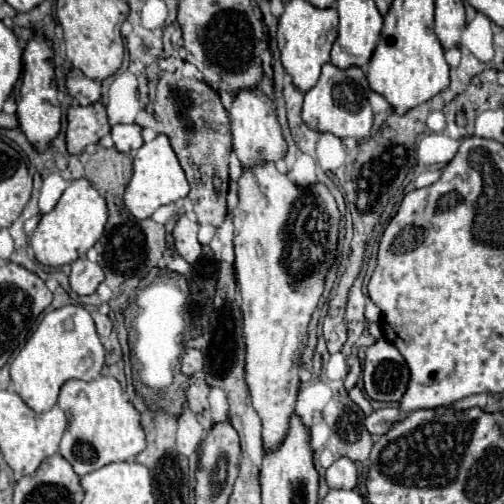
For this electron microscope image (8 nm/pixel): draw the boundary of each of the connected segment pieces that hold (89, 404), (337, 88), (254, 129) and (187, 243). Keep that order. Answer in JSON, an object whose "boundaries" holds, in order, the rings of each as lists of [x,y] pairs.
{"boundaries":[[[[98,377],[88,383],[80,379],[66,381],[60,389],[58,407],[68,419],[68,429],[60,441],[60,455],[80,477],[114,461],[130,461],[146,447],[140,413],[126,399],[122,385],[114,377]]],[[[332,63],[322,65],[322,75],[318,83],[304,93],[304,107],[302,107],[302,119],[310,129],[316,131],[330,131],[336,137],[354,137],[354,139],[366,139],[372,129],[372,107],[368,103],[372,89],[368,85],[368,79],[364,71],[358,65],[352,65],[348,69],[338,69]]],[[[258,87],[240,91],[234,97],[232,109],[228,111],[230,123],[232,123],[232,139],[234,139],[234,153],[240,159],[242,167],[254,167],[254,163],[276,163],[284,159],[286,155],[286,141],[282,137],[280,123],[276,119],[276,113],[272,111],[272,103],[266,95],[256,95],[262,93]]],[[[188,213],[180,215],[174,227],[174,247],[188,263],[194,263],[202,253],[202,245],[198,243],[196,233],[198,233],[198,221]]]]}

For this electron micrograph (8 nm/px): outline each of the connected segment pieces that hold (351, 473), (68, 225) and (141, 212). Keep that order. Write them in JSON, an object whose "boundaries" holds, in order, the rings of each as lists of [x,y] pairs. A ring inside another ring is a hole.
{"boundaries":[[[[346,457],[336,459],[326,469],[326,483],[330,489],[354,489],[358,483],[356,465]]],[[[86,179],[70,181],[66,191],[62,193],[60,201],[56,203],[56,207],[50,213],[40,217],[38,229],[30,237],[30,247],[36,253],[36,261],[46,267],[58,269],[66,263],[72,263],[72,261],[84,257],[86,251],[102,237],[106,217],[108,217],[106,201],[90,185],[90,181],[86,181]]],[[[158,135],[154,141],[144,143],[136,157],[134,157],[134,173],[124,193],[124,205],[136,219],[150,217],[160,205],[174,203],[178,199],[184,199],[190,193],[188,179],[184,175],[182,165],[178,163],[178,157],[170,145],[170,139],[166,135]]]]}

